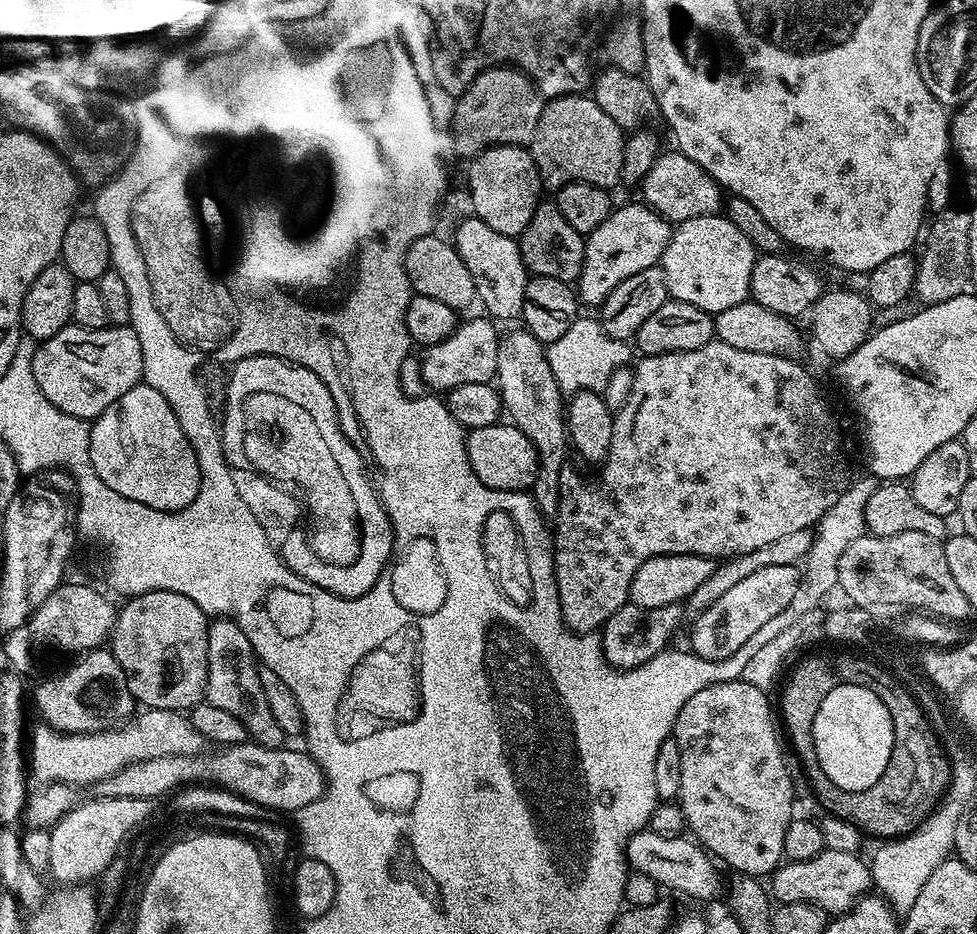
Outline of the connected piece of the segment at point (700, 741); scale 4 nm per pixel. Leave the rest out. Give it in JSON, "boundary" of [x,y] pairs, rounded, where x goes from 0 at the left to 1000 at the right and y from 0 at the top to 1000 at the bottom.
{"boundary":[[[755,727],[748,728],[747,730],[735,730],[731,734],[723,734],[723,739],[714,739],[714,743],[710,743],[710,747],[706,747],[706,752],[702,752],[702,756],[698,756],[698,760],[694,760],[694,769],[688,777],[688,788],[699,799],[698,842],[696,843],[694,860],[704,881],[703,890],[715,903],[720,904],[722,909],[738,926],[746,925],[750,929],[748,931],[750,935],[773,938],[775,940],[785,939],[798,928],[802,921],[805,884],[809,884],[809,880],[813,877],[813,869],[811,869],[813,849],[811,846],[809,818],[802,815],[802,801],[798,798],[799,785],[796,783],[796,771],[792,766],[792,754],[791,751],[789,754],[786,748],[788,748],[787,742],[776,739],[776,734],[768,734],[768,730],[764,730],[763,728]]]}

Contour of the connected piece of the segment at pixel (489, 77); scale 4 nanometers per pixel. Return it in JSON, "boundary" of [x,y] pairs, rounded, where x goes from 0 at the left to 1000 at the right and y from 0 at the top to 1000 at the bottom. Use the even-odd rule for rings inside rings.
{"boundary":[[[527,71],[499,73],[466,108],[463,117],[463,156],[476,169],[510,154],[544,155],[558,108],[545,85]]]}

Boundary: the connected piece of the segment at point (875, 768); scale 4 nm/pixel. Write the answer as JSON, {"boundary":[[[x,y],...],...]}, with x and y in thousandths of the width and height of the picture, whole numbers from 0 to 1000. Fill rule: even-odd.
{"boundary":[[[858,730],[845,747],[837,756],[837,764],[833,764],[833,803],[837,807],[837,816],[850,837],[856,844],[867,848],[881,848],[907,824],[913,814],[915,803],[915,777],[913,762],[907,760],[903,747],[895,743],[895,739],[886,739],[881,732],[865,732]]]}

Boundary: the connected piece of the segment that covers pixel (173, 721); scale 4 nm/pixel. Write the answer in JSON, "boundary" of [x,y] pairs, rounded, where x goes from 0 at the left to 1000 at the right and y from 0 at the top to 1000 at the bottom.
{"boundary":[[[147,758],[120,778],[92,786],[62,785],[44,773],[38,776],[31,784],[31,831],[34,836],[41,835],[37,837],[42,840],[97,842],[101,835],[113,833],[131,818],[174,807],[207,805],[211,801],[210,789],[199,779],[193,768],[178,760]]]}

